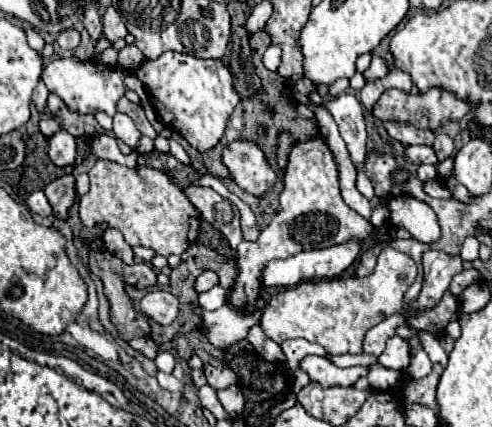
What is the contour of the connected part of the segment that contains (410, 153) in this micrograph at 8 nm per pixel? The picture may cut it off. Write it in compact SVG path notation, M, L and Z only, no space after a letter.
M409 145L405 149L405 159L407 159L407 163L415 163L415 165L421 165L421 163L437 165L439 163L435 149L427 147L427 145Z

